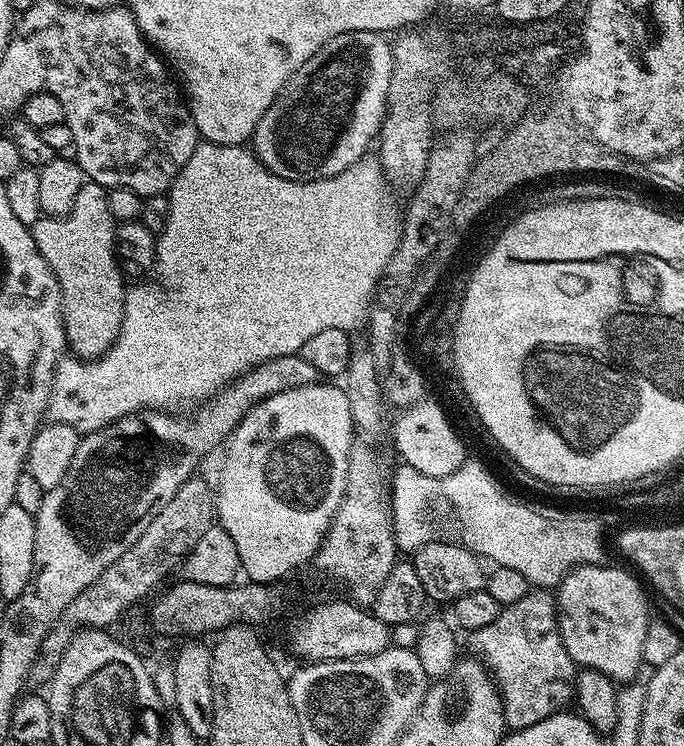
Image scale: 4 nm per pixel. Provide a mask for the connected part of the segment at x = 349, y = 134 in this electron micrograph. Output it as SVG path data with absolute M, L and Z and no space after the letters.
M347 32L346 34L338 34L338 38L326 42L318 50L318 54L314 54L314 58L310 58L310 62L302 62L302 66L298 66L298 70L286 82L286 86L278 94L278 98L274 98L270 110L266 110L266 114L262 114L262 118L256 127L256 132L250 141L252 151L255 152L256 157L262 162L262 166L266 166L266 170L270 170L287 180L325 180L346 171L352 164L357 164L358 161L365 159L367 152L364 151L371 144L373 147L374 141L379 137L380 127L384 125L384 116L388 112L391 77L392 44L387 35L379 32Z

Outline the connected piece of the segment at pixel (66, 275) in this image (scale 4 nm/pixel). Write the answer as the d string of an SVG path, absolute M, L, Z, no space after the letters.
M86 182L82 190L78 190L78 199L74 202L74 210L70 210L70 214L65 216L41 215L40 220L30 226L32 237L42 258L46 258L50 270L58 278L64 315L64 339L67 347L71 355L82 360L94 360L106 350L110 350L122 326L126 280L116 258L117 223L118 221L110 214L108 188L103 184Z

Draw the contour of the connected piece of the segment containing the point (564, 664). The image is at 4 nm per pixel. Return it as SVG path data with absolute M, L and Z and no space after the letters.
M529 590L525 596L518 598L518 602L503 605L498 618L494 618L490 626L482 626L482 630L471 633L467 639L472 647L471 655L483 661L495 679L504 707L504 722L509 729L519 730L534 726L550 718L555 712L565 711L573 703L578 668L572 663L570 654L566 654L566 646L560 637L556 602L551 591Z

